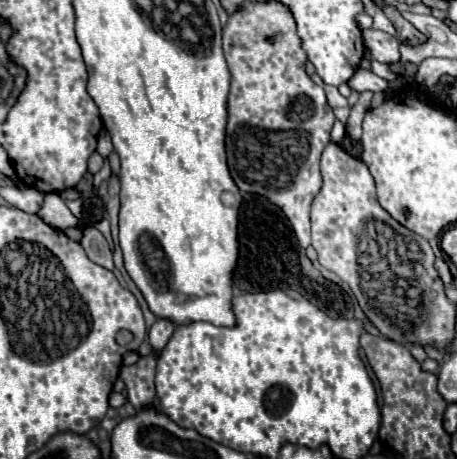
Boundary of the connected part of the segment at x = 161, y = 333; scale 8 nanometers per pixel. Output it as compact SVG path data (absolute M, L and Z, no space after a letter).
M156 319L156 323L148 331L152 349L160 353L162 345L166 345L166 341L170 339L170 333L174 333L174 329L176 329L176 325L170 319Z

